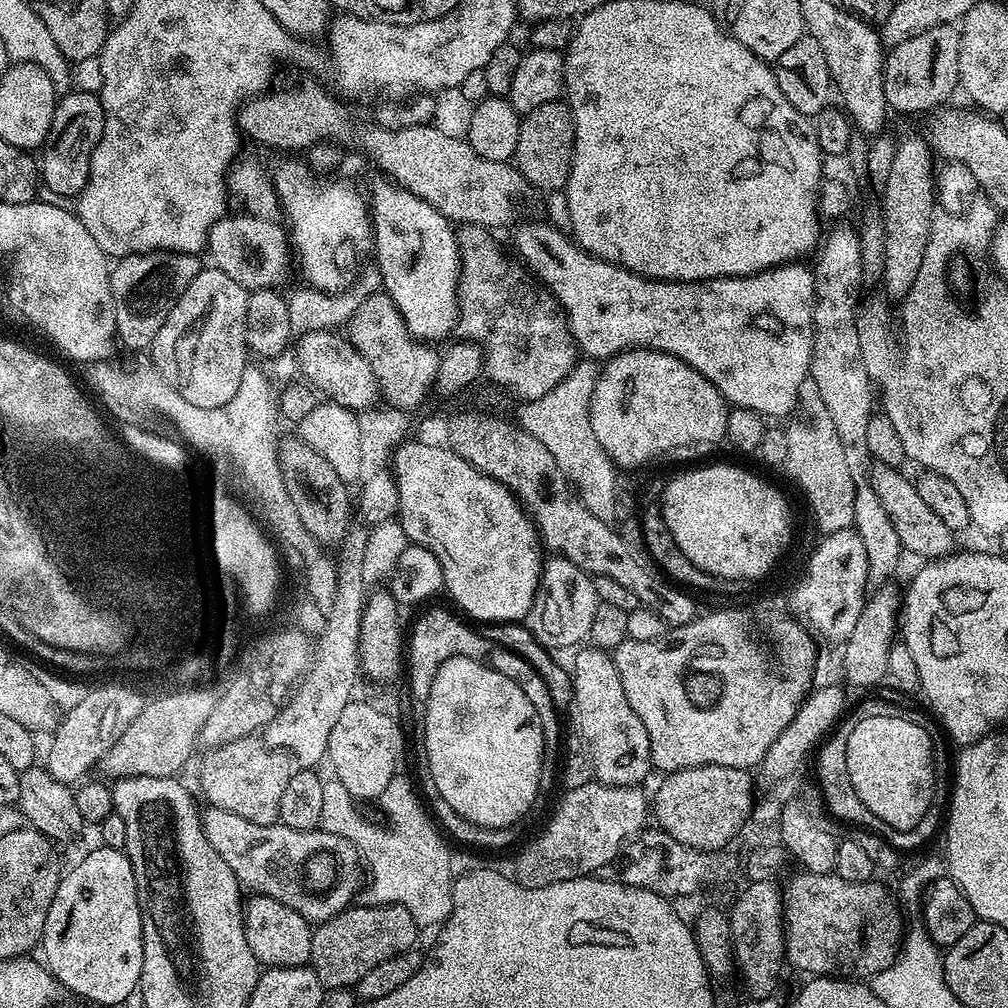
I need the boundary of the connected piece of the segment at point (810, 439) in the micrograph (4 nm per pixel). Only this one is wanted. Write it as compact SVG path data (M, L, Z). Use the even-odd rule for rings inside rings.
M818 409L809 418L808 426L796 426L787 433L789 444L784 470L806 494L821 533L852 528L855 522L855 482L847 469L846 455L843 454L842 442L839 441L829 409Z

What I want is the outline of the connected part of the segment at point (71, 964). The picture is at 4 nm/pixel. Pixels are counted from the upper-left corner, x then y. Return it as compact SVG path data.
M96 846L96 849L73 870L61 879L58 890L52 899L50 910L46 914L46 926L44 927L44 948L43 959L53 976L60 981L65 989L68 988L76 996L81 996L84 1000L93 1000L96 1004L120 1004L123 1000L128 1000L139 989L140 975L142 974L142 958L144 957L144 918L140 910L140 893L136 890L136 870L131 860L123 851L110 849L103 846Z

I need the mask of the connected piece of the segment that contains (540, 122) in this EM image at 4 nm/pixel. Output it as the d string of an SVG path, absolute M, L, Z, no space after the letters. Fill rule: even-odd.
M563 99L551 100L546 106L538 106L538 110L523 113L514 166L533 188L541 193L567 189L575 150L576 125L572 121L572 109Z

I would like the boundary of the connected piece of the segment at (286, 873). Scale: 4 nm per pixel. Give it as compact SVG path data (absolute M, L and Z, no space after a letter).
M211 806L203 809L202 819L210 846L226 858L226 866L234 870L236 879L245 889L253 888L253 893L269 896L290 906L290 910L298 910L298 914L310 922L330 920L353 903L352 895L360 884L360 872L362 876L362 857L351 842L338 836L330 838L330 833L326 842L324 832L322 852L330 860L332 876L310 876L312 864L304 860L312 844L308 832L290 830L290 826L279 822L255 824L238 814L230 814L230 810Z

